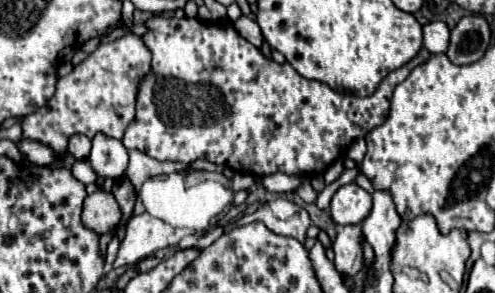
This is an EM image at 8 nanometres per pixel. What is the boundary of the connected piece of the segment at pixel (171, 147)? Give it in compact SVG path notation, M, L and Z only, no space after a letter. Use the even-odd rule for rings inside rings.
M151 16L145 22L147 32L141 36L143 44L151 52L151 70L139 82L135 120L123 134L127 150L135 148L157 160L171 160L189 164L193 160L209 160L213 164L229 166L235 172L251 176L267 176L275 172L283 174L323 174L335 160L343 158L355 138L363 138L371 128L377 128L389 116L389 102L399 80L407 78L407 72L415 64L423 64L429 52L425 48L409 60L405 66L389 72L379 88L371 96L355 96L337 92L323 82L307 80L295 72L289 62L277 64L265 58L263 52L247 42L231 22L201 22L199 18L165 18Z

